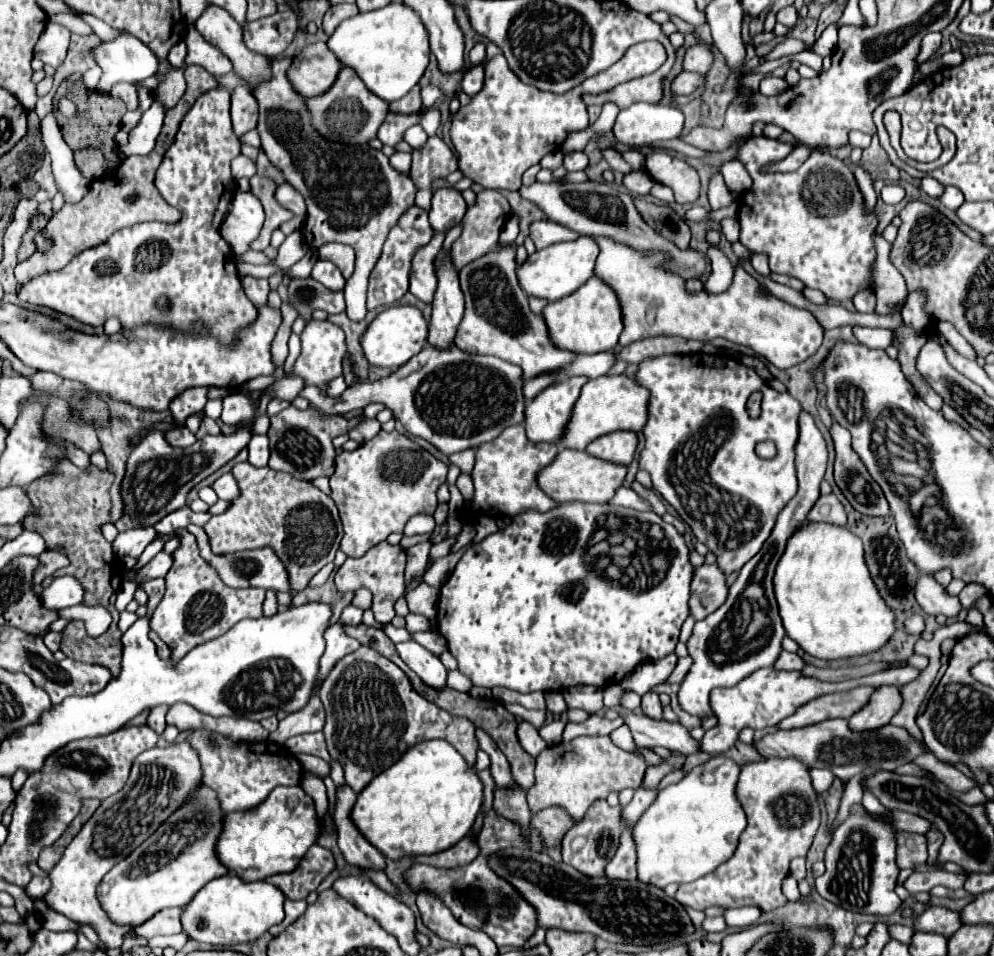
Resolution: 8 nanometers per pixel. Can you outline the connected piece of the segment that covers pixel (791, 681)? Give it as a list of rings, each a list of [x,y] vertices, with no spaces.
[[[904,666],[904,668],[892,668],[886,672],[864,676],[860,680],[844,680],[844,682],[832,684],[832,682],[820,682],[816,678],[804,678],[800,672],[776,672],[774,668],[756,670],[752,676],[744,678],[740,684],[736,684],[732,688],[716,688],[710,694],[710,704],[712,704],[716,718],[718,718],[718,726],[704,734],[704,738],[700,740],[700,750],[704,754],[722,754],[734,746],[734,742],[738,740],[738,732],[742,728],[762,730],[768,726],[776,726],[786,716],[794,714],[796,708],[800,708],[802,704],[806,704],[806,702],[810,702],[822,694],[850,690],[850,688],[868,686],[868,684],[872,684],[872,686],[882,686],[882,684],[904,686],[904,684],[916,680],[918,674],[920,674],[918,668]]]

